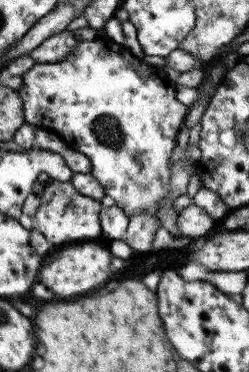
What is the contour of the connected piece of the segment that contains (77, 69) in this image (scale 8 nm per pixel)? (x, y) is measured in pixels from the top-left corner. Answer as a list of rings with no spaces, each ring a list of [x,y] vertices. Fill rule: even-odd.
[[[108,37],[79,41],[65,60],[55,64],[35,63],[21,77],[24,83],[17,91],[23,101],[25,124],[54,131],[69,148],[85,154],[91,161],[91,174],[126,218],[140,212],[157,215],[162,200],[168,198],[171,154],[189,110],[177,100],[178,82],[169,79],[162,68],[147,65]]]

